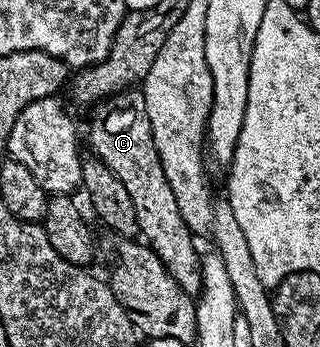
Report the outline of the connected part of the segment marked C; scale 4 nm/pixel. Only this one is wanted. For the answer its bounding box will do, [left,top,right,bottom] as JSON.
[87,87,201,294]

